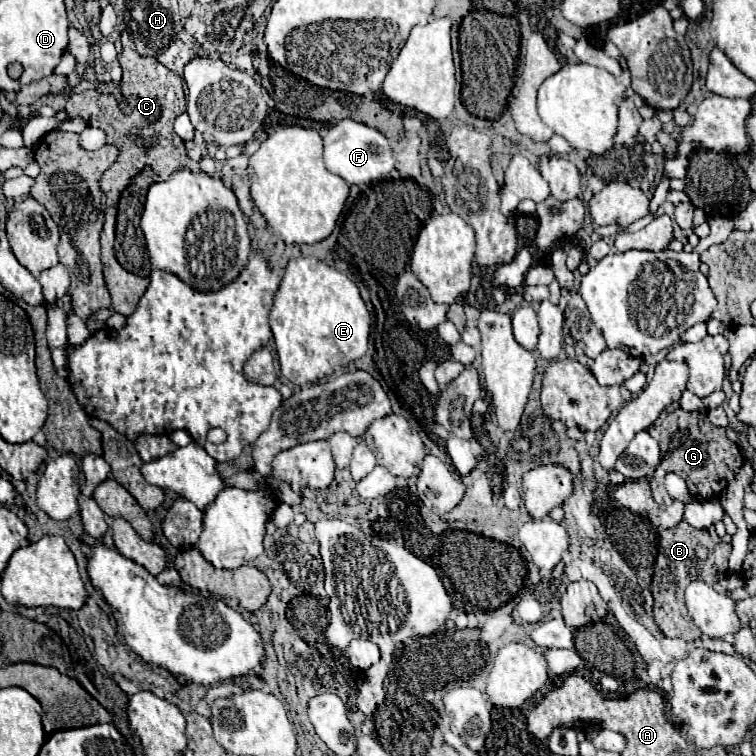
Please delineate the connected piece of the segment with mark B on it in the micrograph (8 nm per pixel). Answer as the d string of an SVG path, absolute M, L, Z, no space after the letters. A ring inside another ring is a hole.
M681 522L675 528L667 528L659 534L659 556L655 560L655 572L653 572L653 582L651 582L651 594L653 594L653 600L655 600L653 620L665 636L683 638L683 643L678 645L681 648L673 650L671 653L677 662L687 658L695 648L704 648L702 644L693 642L699 636L702 637L702 642L705 640L715 641L715 638L703 636L699 632L699 628L695 628L691 616L687 614L687 606L685 606L687 584L693 582L693 580L705 580L709 586L714 586L717 592L730 596L730 592L721 587L719 582L727 572L725 570L727 562L723 562L723 570L719 570L719 564L717 564L713 552L715 552L715 544L709 536L709 532L691 528L687 522ZM701 550L707 550L707 554L703 554L703 558L701 558Z

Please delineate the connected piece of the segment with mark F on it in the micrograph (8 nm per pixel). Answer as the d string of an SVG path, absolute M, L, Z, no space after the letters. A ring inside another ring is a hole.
M349 118L329 126L323 132L323 160L329 172L341 176L349 184L369 184L383 180L395 166L395 158L387 136L367 124Z

